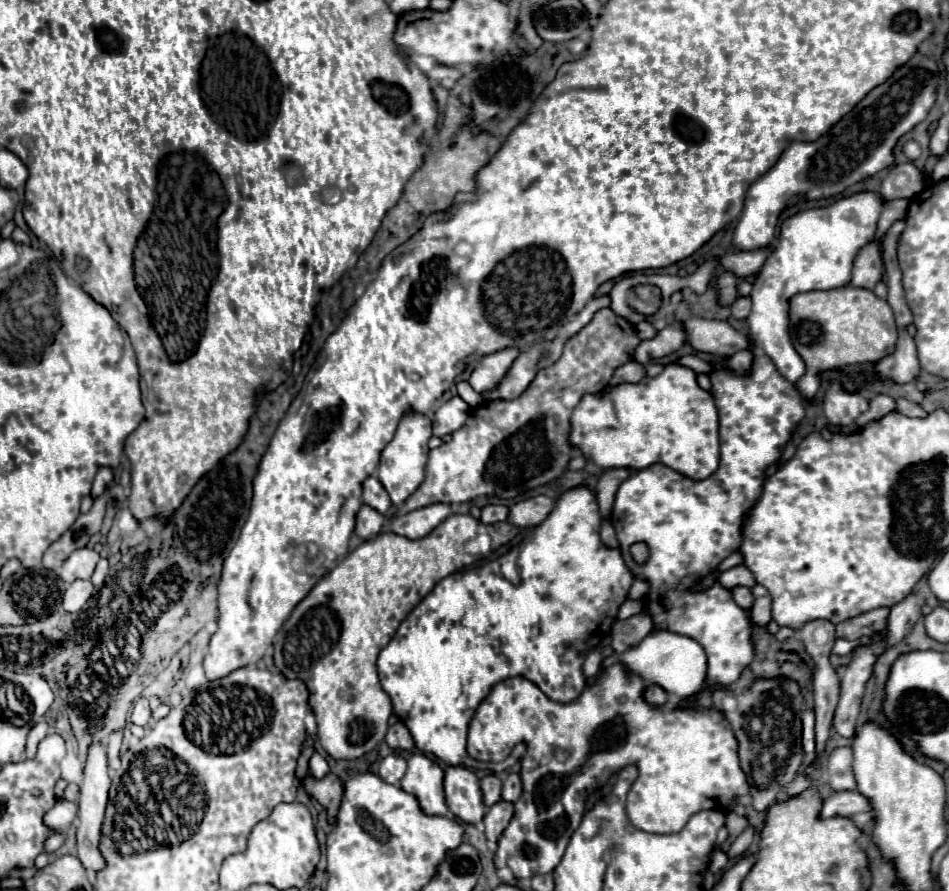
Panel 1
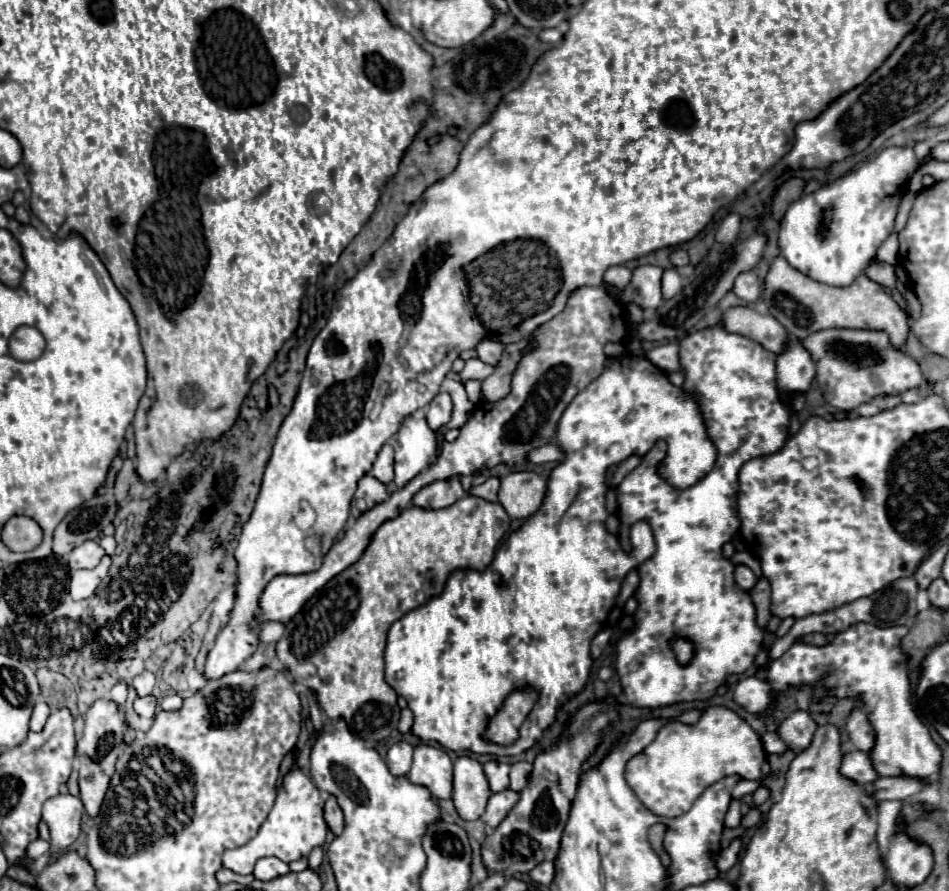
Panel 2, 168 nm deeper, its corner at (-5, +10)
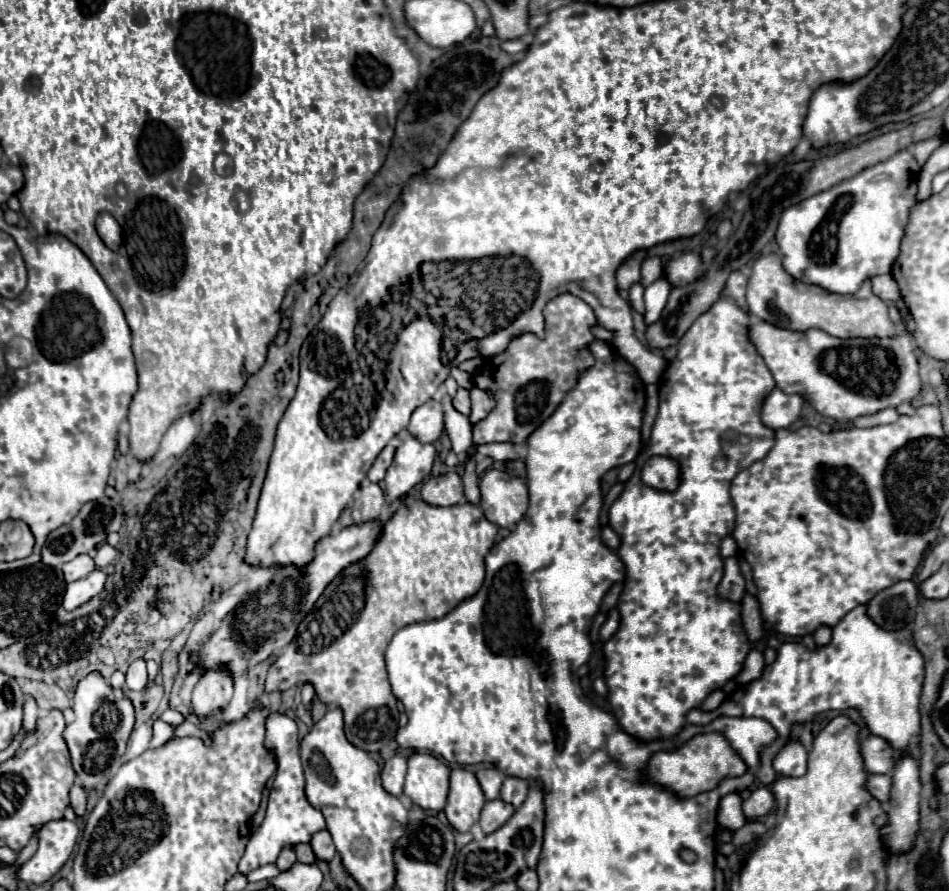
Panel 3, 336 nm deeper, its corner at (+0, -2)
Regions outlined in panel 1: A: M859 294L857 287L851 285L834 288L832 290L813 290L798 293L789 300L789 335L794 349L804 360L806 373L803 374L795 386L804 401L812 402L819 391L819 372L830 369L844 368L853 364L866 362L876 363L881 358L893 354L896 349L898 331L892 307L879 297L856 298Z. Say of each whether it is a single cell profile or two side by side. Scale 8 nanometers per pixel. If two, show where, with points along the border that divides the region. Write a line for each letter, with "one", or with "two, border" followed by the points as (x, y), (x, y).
A: one

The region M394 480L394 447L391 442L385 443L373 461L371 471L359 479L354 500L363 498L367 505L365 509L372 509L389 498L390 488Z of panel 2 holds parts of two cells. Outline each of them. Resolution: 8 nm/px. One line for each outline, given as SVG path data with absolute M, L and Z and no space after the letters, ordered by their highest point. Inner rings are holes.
M391 442L385 443L373 461L371 476L377 478L377 481L383 482L387 486L391 486L394 480L394 447Z
M367 473L365 476L359 479L357 491L354 495L354 500L358 501L358 498L363 498L367 505L364 505L365 509L372 509L373 506L380 505L389 498L390 488L383 484L381 481L377 481L377 478Z

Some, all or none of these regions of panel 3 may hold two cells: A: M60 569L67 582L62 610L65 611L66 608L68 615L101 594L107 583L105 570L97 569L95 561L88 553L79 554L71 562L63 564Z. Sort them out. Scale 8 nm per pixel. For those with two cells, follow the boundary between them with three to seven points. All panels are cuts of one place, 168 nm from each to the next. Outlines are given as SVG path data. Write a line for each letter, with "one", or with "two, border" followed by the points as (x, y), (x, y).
A: two, border (96, 569), (82, 579), (75, 579), (67, 583)

